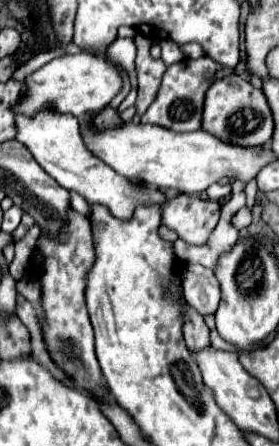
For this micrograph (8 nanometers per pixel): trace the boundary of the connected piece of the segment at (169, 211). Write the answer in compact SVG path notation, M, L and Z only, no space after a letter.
M177 194L165 202L163 224L173 228L179 238L191 244L203 244L219 220L219 202L201 196Z

